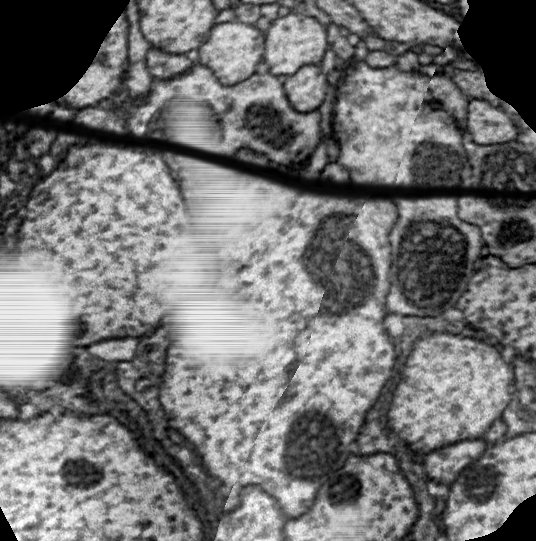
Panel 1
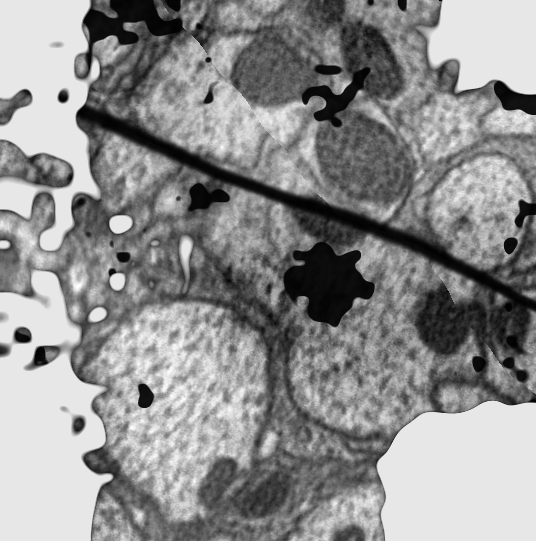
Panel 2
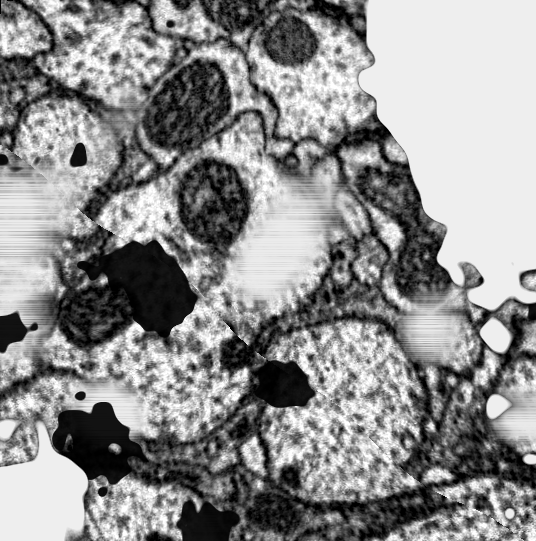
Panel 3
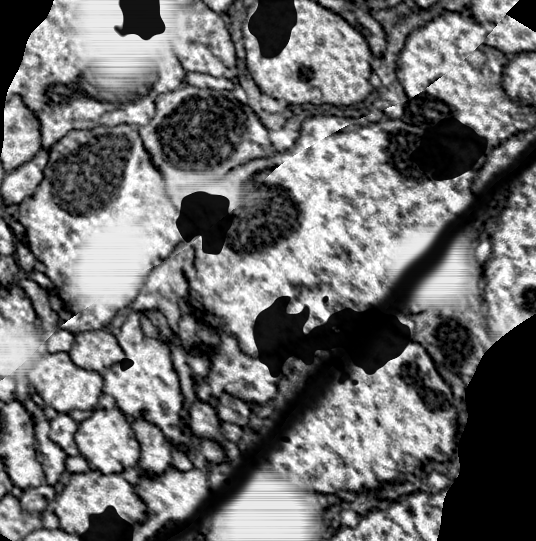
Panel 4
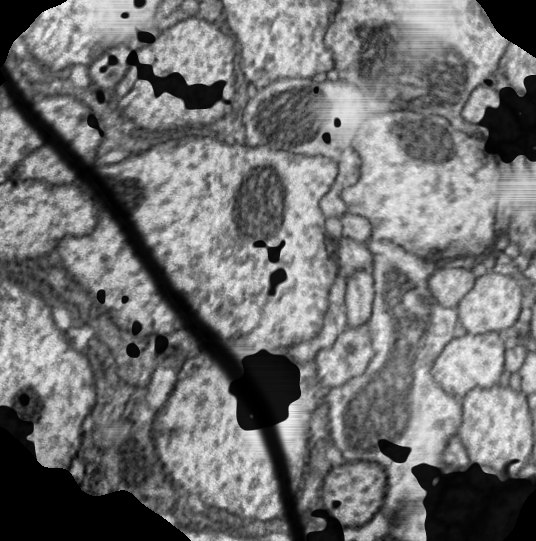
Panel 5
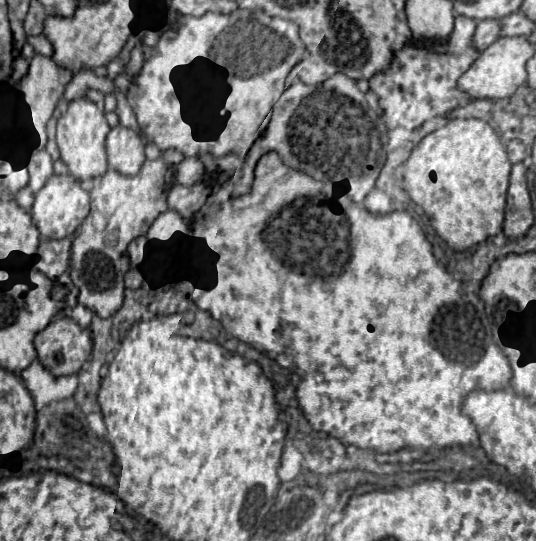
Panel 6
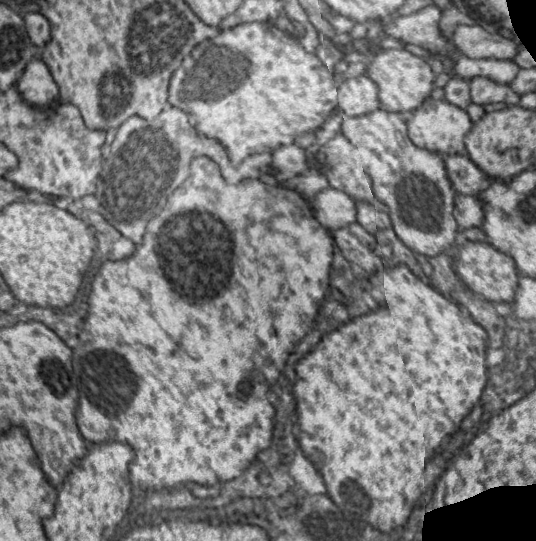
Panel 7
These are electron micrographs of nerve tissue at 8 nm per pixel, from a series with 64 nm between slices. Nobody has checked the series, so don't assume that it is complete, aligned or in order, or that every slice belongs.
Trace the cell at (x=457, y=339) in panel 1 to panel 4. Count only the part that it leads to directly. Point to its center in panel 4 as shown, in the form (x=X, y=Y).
(x=301, y=54)

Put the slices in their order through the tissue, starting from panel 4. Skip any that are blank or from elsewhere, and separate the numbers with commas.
4, 2, 6, 7, 1, 3, 5

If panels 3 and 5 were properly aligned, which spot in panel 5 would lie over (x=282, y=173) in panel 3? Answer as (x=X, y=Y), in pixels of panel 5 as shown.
(x=320, y=231)

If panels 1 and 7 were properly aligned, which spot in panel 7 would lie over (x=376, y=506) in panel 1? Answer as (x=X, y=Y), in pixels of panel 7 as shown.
(x=20, y=361)

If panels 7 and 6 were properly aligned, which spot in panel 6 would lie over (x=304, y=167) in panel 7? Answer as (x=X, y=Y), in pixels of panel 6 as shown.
(x=183, y=182)

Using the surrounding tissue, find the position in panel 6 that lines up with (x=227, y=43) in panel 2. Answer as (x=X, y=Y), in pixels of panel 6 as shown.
(x=199, y=25)

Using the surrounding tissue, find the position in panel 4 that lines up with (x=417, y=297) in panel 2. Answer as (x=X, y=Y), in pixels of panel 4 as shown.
(x=378, y=173)

